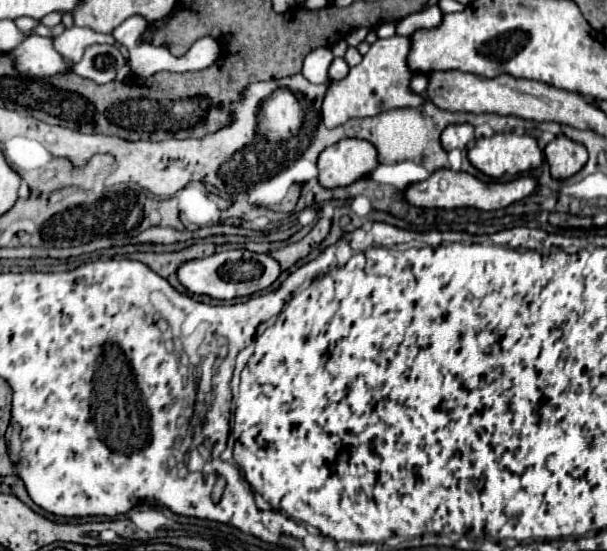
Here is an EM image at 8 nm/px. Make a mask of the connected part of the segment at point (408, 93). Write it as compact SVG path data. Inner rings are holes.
M393 36L389 42L375 42L363 56L363 60L357 66L353 66L343 80L329 84L321 108L323 124L327 128L335 128L351 118L377 116L393 108L423 106L427 98L411 90L411 78L415 76L415 72L407 64L409 52L411 52L409 36Z

